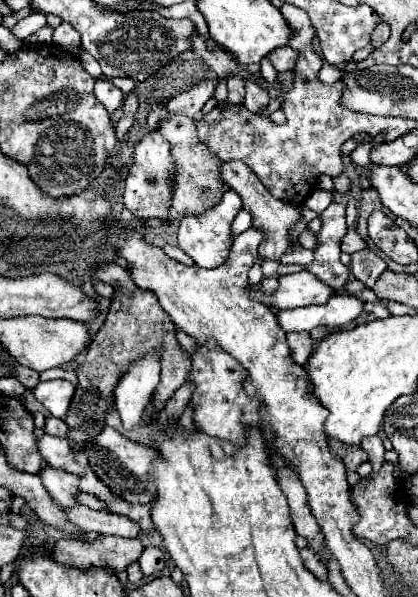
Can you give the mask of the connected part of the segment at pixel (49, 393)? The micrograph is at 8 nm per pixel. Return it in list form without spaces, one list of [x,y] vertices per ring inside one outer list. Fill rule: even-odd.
[[[54,379],[54,381],[40,381],[34,389],[32,395],[54,415],[54,417],[64,417],[68,413],[72,395],[76,393],[76,387],[70,381],[64,379]]]

